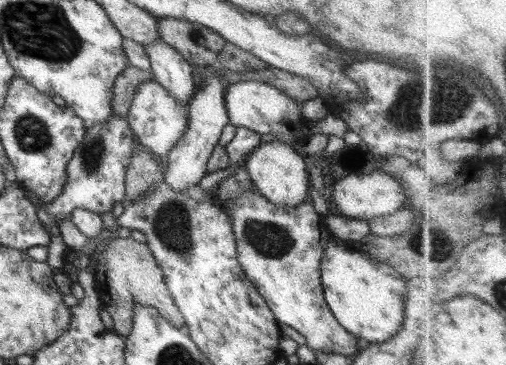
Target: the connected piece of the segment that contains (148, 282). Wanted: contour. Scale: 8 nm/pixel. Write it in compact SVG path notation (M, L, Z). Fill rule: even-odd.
M132 237L109 239L107 247L97 257L95 274L98 293L103 298L103 306L113 318L115 333L122 336L131 333L135 304L155 308L171 325L179 329L186 327L183 314L177 309L177 304L163 281L163 270L146 243Z

